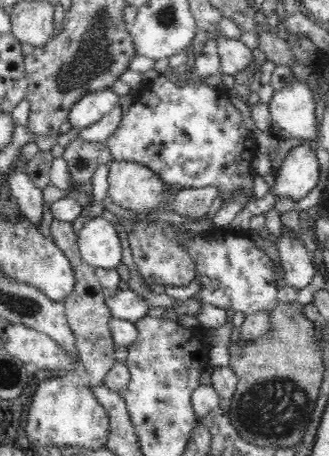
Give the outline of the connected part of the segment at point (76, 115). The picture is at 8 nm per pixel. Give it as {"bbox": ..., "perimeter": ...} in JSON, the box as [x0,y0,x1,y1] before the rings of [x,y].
{"bbox":[68,87,118,129],"perimeter":[[[110,87],[82,96],[68,114],[72,128],[82,129],[92,126],[118,105],[118,99],[118,94]]]}

